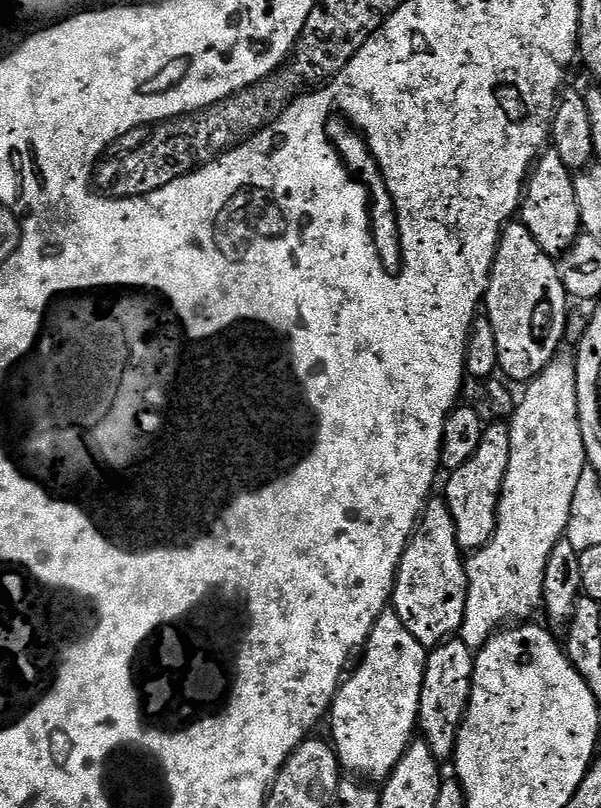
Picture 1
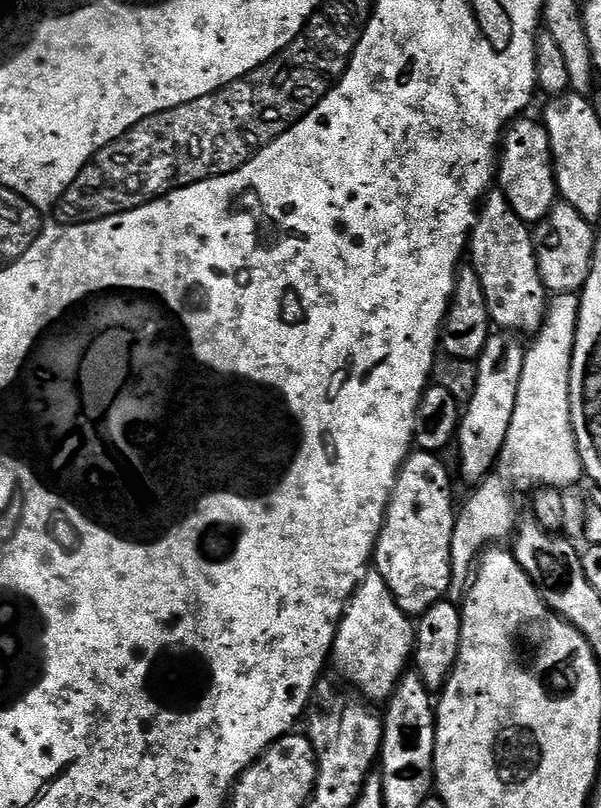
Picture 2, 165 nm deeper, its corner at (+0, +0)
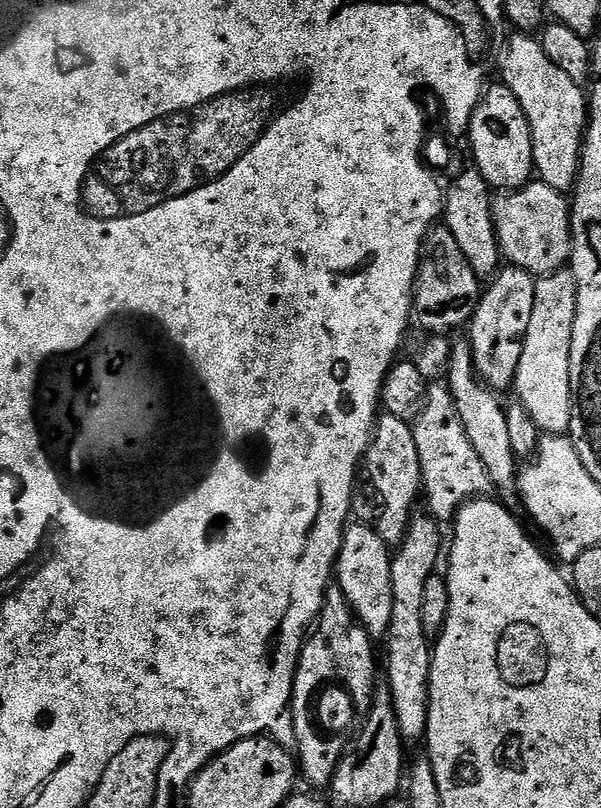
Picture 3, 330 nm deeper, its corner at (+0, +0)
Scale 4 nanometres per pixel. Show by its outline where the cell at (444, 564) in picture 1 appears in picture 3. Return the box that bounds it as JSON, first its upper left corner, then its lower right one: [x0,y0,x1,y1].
[354,414,423,546]

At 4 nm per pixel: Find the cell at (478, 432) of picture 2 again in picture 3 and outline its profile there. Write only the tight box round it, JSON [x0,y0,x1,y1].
[470,266,537,390]

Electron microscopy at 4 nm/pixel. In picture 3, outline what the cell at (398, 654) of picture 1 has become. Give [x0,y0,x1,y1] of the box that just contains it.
[334,522,394,638]

